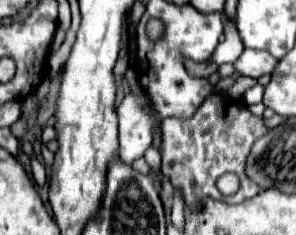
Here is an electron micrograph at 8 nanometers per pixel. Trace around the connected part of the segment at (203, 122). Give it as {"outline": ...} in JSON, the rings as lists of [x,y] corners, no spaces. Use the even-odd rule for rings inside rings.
{"outline":[[[211,94],[189,120],[165,118],[161,120],[163,132],[163,152],[161,152],[161,170],[171,178],[173,186],[179,186],[185,194],[187,204],[197,204],[201,198],[211,196],[227,204],[239,204],[247,198],[253,198],[259,192],[259,186],[253,184],[243,168],[245,158],[253,142],[267,132],[263,120],[253,116],[239,102],[233,102],[229,96]],[[223,174],[235,174],[239,178],[239,190],[231,196],[223,196],[217,188],[217,178]]]}

